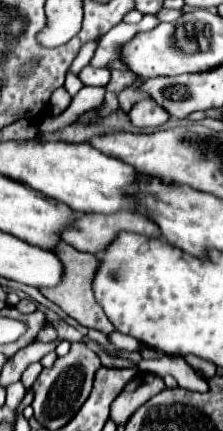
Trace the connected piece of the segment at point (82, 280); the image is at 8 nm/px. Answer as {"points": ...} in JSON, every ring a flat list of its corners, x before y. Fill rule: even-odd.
{"points":[[62,242,58,248,56,248,56,254,58,258,62,260,64,264,64,278,62,282,56,286,56,288,42,288,40,292,52,300,54,304,58,304,70,318,74,318,76,322,80,322,82,326,86,328,94,328,94,330,100,330,104,334,112,334,114,332,114,326,108,322,102,306,98,306,96,298,94,298,94,290,92,290,92,280,94,280,94,274,98,270,98,258,94,254,86,254,86,252,78,252,74,250,70,244]]}

